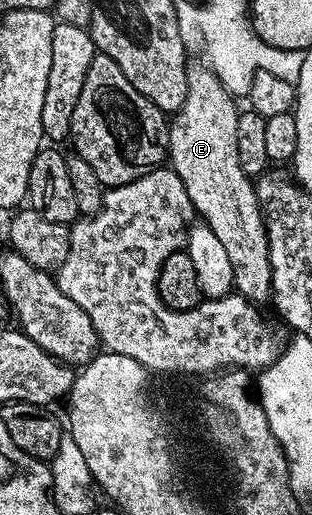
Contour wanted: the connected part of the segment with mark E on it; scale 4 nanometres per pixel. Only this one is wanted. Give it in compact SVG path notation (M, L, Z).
M201 62L192 65L187 78L187 98L183 98L183 106L171 116L167 160L173 172L179 174L189 194L189 200L193 203L194 211L203 223L215 232L220 244L227 250L234 270L234 289L246 300L262 302L261 300L268 301L273 291L269 239L265 229L265 217L261 215L261 203L257 201L254 181L243 170L243 166L239 166L239 149L235 138L235 129L239 127L237 104L238 101L223 86L223 82L219 82L219 78L209 67Z

